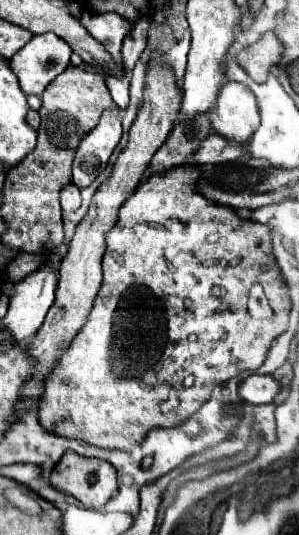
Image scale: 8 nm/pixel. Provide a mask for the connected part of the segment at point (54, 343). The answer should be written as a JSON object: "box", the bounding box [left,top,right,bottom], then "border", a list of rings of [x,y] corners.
{"box":[20,53,180,413],"border":[[[154,53],[148,65],[148,75],[146,75],[146,85],[144,85],[144,101],[140,107],[140,113],[136,117],[136,121],[130,127],[130,141],[128,145],[120,151],[110,177],[98,187],[98,191],[94,193],[94,199],[88,207],[86,217],[78,223],[76,233],[68,245],[68,253],[60,263],[58,269],[58,289],[56,289],[56,301],[52,305],[52,309],[48,311],[44,325],[40,327],[40,331],[36,333],[36,339],[28,345],[30,355],[38,361],[36,365],[36,373],[28,379],[28,385],[20,391],[20,413],[26,411],[30,407],[30,401],[38,395],[42,395],[42,385],[44,379],[48,377],[48,373],[52,371],[56,359],[58,359],[58,351],[72,341],[72,337],[82,329],[82,325],[86,323],[86,317],[92,309],[94,297],[102,285],[102,255],[104,255],[104,233],[110,231],[118,219],[118,209],[120,205],[138,189],[146,169],[148,169],[148,161],[152,159],[152,155],[156,153],[156,149],[166,141],[166,137],[172,131],[172,123],[178,115],[180,109],[180,91],[176,85],[176,79],[172,77],[172,71],[164,65],[160,65],[158,61],[154,61],[156,57],[160,57],[160,53]]]}

